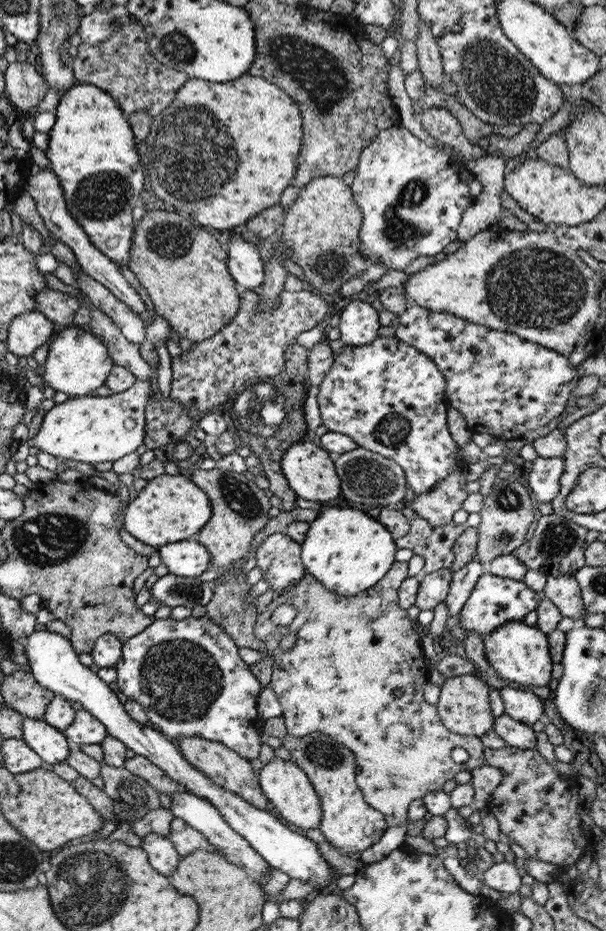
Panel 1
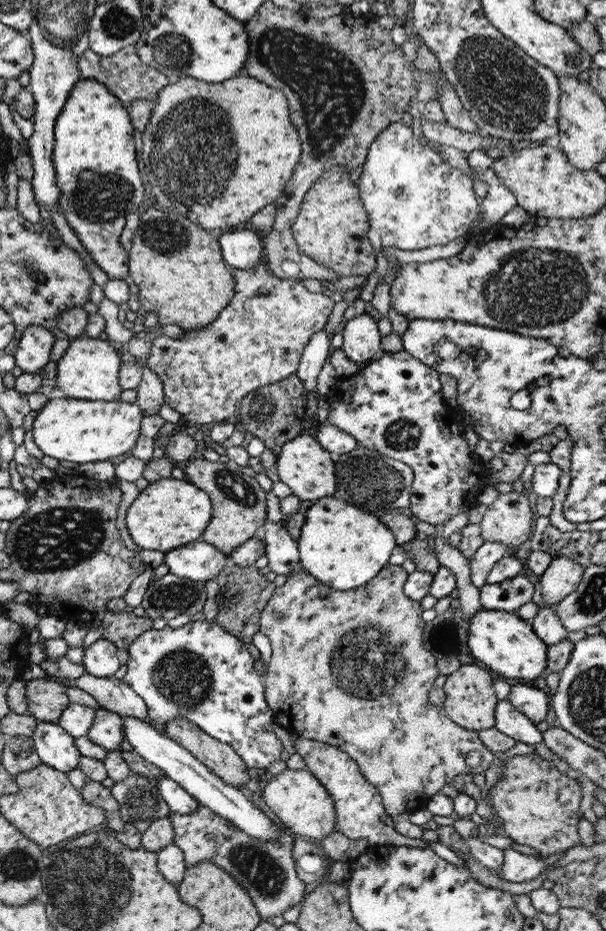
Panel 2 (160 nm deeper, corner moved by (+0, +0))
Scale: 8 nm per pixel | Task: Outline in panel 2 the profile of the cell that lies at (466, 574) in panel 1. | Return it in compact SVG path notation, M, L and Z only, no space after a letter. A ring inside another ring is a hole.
M484 542L469 559L470 581L475 588L485 585L486 574L491 567L505 554L510 554L499 542Z

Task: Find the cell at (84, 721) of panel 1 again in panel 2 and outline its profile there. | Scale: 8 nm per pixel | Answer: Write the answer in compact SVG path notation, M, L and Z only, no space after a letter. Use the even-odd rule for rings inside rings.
M99 707L85 735L93 744L102 746L106 751L118 750L119 744L124 740L122 718L114 712Z

